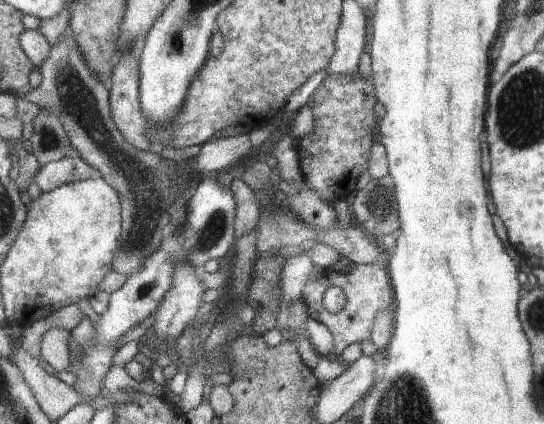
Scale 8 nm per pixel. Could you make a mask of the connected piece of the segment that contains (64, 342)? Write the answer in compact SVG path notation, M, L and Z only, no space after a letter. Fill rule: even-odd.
M63 328L47 330L42 335L41 357L43 363L48 363L54 370L68 370L70 358L68 344L71 339L71 331Z

